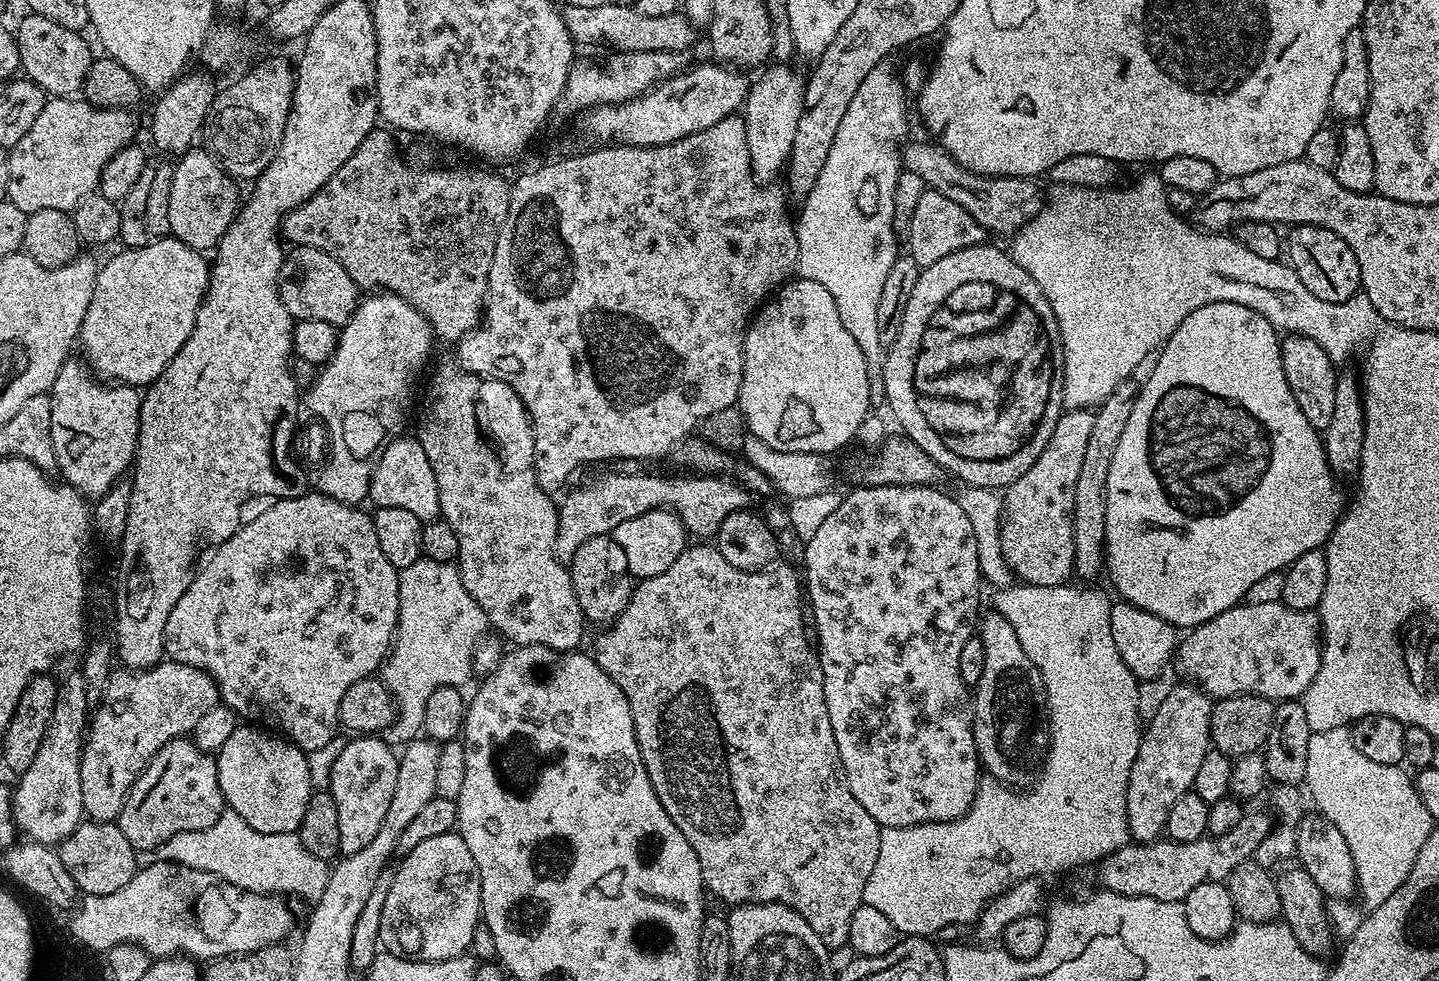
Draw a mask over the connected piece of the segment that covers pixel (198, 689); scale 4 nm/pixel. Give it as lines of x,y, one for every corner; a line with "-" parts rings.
171,658
153,668
113,671
104,686
104,695
91,713
88,731
84,737
80,773
85,817
89,821
115,821
120,815
124,799
128,797
128,791
134,786
142,770
146,770
154,754
158,754
158,750
162,750
166,742
187,737
192,728
198,726
200,719
209,710
214,710
218,703
221,703
220,691
210,673
180,664

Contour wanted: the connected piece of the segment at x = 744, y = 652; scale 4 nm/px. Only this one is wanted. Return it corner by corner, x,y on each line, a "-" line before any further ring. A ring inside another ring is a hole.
696,542
685,548
682,554
678,554
678,558
674,558
673,564
667,570
662,570
662,574
654,574
654,578
646,578
633,587
632,597
626,606
626,610
622,610
622,614
611,626
605,627
601,631
604,633
596,640
594,655
598,666
602,670
606,670
606,674
610,674
610,678
614,678
614,682
622,690
622,694
626,694
626,698
630,702
630,714
634,718
634,734
638,742
638,750
642,754
642,766
646,766
646,774
650,778
650,782
654,786
654,790
666,810
666,814
670,814
674,826
678,826
678,830
682,830
686,842
690,842
694,854
698,854
698,866
702,870
705,889
711,895
713,892
718,899
725,900
728,906
739,906
741,904
784,904
787,908
793,908
798,914
802,914
802,918
806,918
806,922
810,922
810,926
822,938
825,946
829,950
833,950
848,942
850,918
854,914
854,910
858,910
858,906
864,903
866,882
870,882
870,874
874,871
874,862
878,862
881,827
878,822
874,822
874,818
870,818
870,814
866,814
866,809
862,807
862,802
858,802
858,798
854,798
854,794
850,794
850,786
846,782
846,770
842,766
842,758
838,754
838,742
834,738
834,726
830,726
830,714
826,710
824,675
822,674
820,658
813,641
810,639
809,629
808,632
804,629
804,620
806,624
806,604
802,599
802,580
798,575
797,569
795,572
790,565
777,562
764,568
761,572
738,570
738,566
730,566
730,562
726,562
726,558
722,558
722,554
711,543

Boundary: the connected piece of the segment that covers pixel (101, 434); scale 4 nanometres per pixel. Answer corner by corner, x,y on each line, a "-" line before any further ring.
69,358
58,370
50,393
50,438
54,441
54,458
63,483
77,488
85,498
99,498
119,480
125,479
136,459
136,443
140,434
141,393
130,384
105,382
97,378
80,358

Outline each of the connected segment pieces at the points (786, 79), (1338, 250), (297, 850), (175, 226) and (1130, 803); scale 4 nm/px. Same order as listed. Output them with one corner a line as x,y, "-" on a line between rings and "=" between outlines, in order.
784,62
765,67
759,73
761,76
749,87
748,98
744,101
742,115
750,162
753,173
760,178
772,176
779,168
781,171
787,165
794,146
794,133
798,130
798,118
802,118
806,80
803,75
799,76
794,69
788,67
792,66
=
1297,224
1286,236
1286,260
1292,269
1302,278
1302,286
1310,294
1322,298
1322,302
1346,302
1361,291
1360,267
1354,250
1334,234
1334,230
1322,230
1322,226
=
225,810
218,822
214,822
214,826
206,826
206,830
186,830
182,834
174,834
174,838
158,846
154,852
137,852
137,865
151,864
154,856
158,860
173,860
176,864
209,872
247,892
260,892
263,896
297,892
307,902
322,898
330,871
329,861
310,854
297,833
262,834
231,810
=
196,146
175,161
170,186
170,233
186,246
215,249
238,211
237,181
220,167
211,151
=
1183,682
1164,696
1152,721
1147,721
1140,737
1138,754
1130,770
1126,786
1126,818
1128,835
1133,841
1148,844
1161,839
1170,809
1182,794
1192,791
1198,765
1210,751
1210,718
1213,697
1207,696
1195,683

